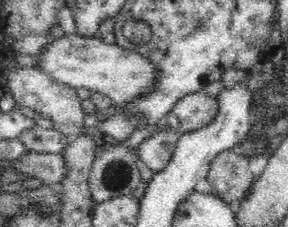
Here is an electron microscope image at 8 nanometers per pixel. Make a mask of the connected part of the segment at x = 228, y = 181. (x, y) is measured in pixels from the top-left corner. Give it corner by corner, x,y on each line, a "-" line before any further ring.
233,150
221,151
212,161
207,178
214,186
214,194
227,202
244,200
255,176
248,169
249,158

